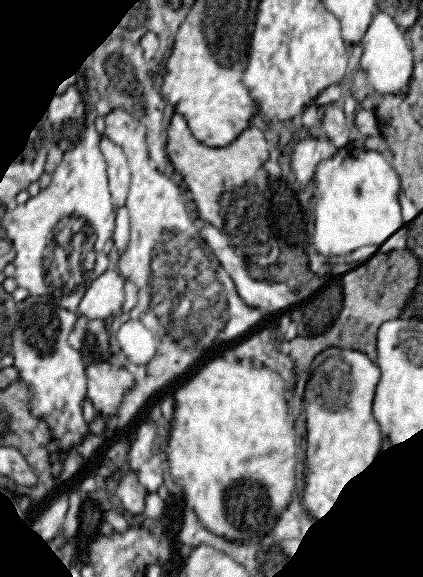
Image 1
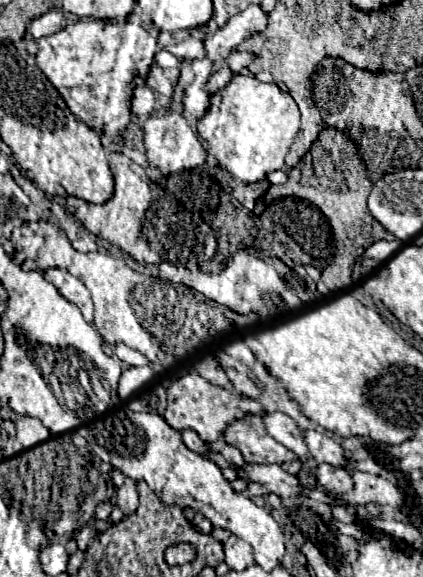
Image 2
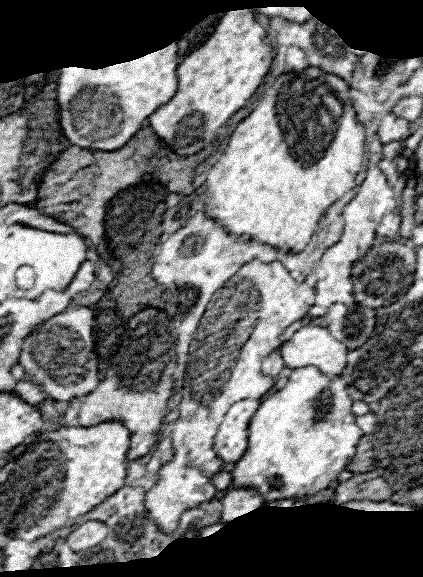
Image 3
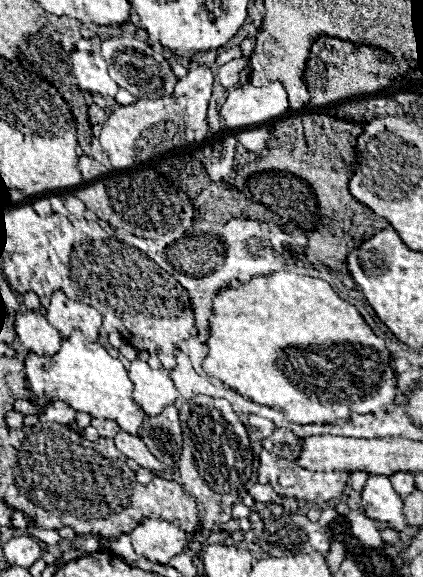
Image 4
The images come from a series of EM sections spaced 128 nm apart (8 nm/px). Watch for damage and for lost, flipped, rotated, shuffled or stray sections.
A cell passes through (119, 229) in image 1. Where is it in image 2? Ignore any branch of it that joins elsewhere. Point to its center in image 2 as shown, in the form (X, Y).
(127, 355)

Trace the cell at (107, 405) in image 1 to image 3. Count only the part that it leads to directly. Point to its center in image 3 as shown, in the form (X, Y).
(334, 276)

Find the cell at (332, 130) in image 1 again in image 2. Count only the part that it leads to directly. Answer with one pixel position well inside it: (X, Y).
(157, 80)

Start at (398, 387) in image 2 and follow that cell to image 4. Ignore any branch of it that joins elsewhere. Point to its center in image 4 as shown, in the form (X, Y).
(283, 340)

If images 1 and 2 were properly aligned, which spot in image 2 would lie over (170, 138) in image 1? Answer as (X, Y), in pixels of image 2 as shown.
(86, 223)

